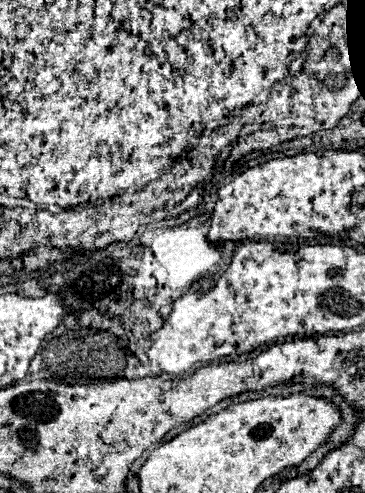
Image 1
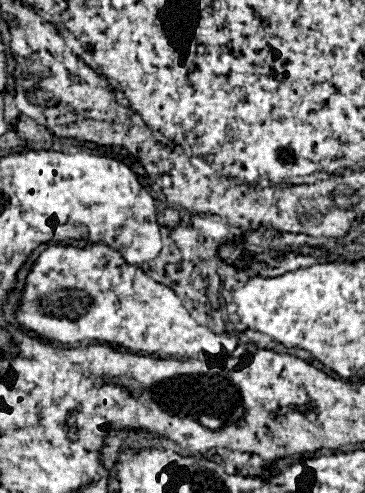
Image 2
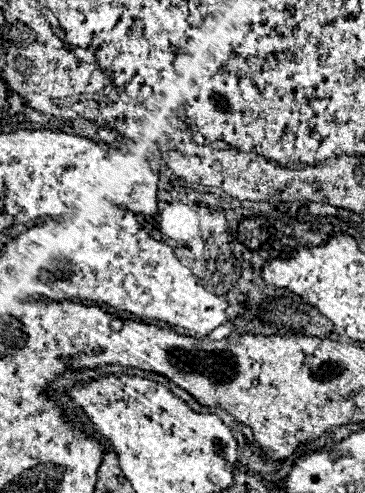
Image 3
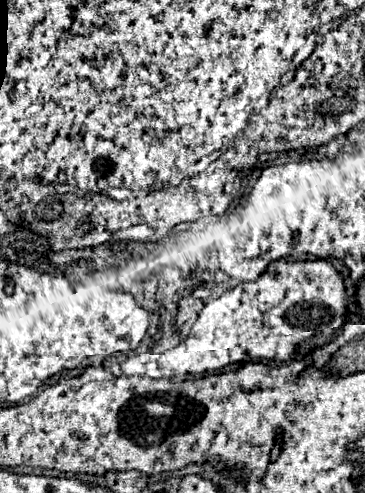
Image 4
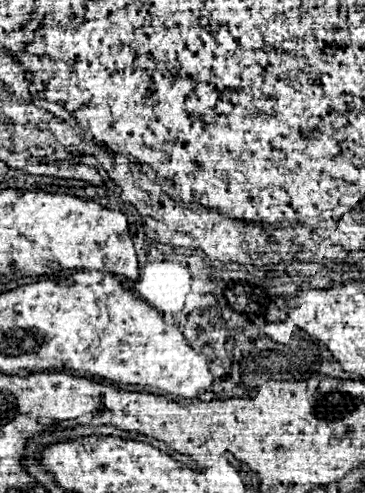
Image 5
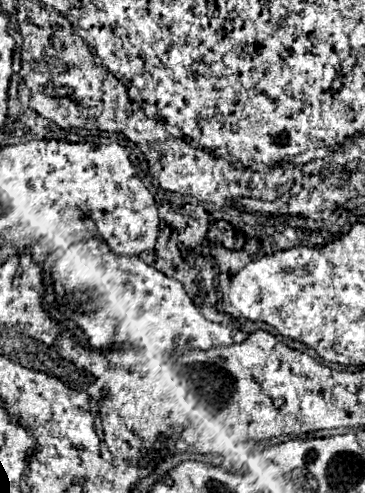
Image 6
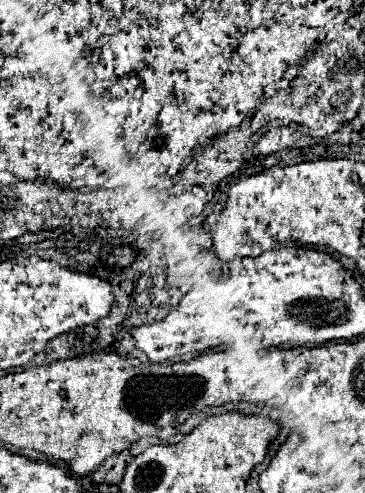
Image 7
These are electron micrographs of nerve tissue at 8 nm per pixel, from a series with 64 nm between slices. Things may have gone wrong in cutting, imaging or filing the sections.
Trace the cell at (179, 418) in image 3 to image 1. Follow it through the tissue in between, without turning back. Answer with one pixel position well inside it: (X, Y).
(201, 485)

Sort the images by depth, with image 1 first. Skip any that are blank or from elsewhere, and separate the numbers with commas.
1, 5, 3, 7, 2, 4, 6

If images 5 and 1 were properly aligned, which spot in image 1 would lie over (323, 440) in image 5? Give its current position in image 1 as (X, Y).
(52, 441)

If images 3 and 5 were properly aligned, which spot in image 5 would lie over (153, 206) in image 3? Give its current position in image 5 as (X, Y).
(137, 270)

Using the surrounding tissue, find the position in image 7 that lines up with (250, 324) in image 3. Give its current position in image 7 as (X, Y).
(117, 353)

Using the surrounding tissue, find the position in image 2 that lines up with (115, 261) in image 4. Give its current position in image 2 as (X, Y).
(277, 246)

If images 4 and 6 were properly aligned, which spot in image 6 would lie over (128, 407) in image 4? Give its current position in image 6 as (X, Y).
(230, 375)

